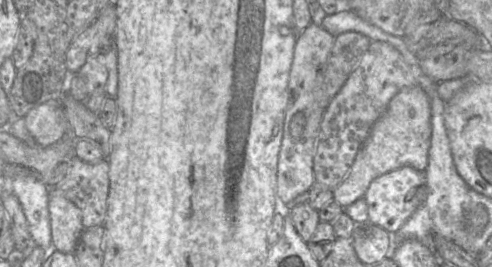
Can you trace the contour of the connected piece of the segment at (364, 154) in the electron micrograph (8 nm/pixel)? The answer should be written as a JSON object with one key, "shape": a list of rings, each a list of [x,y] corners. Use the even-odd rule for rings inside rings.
{"shape":[[[419,85],[402,88],[393,96],[386,110],[374,123],[344,180],[333,189],[334,200],[343,208],[347,207],[364,197],[375,178],[403,166],[425,171],[428,165],[431,136],[429,97]]]}

